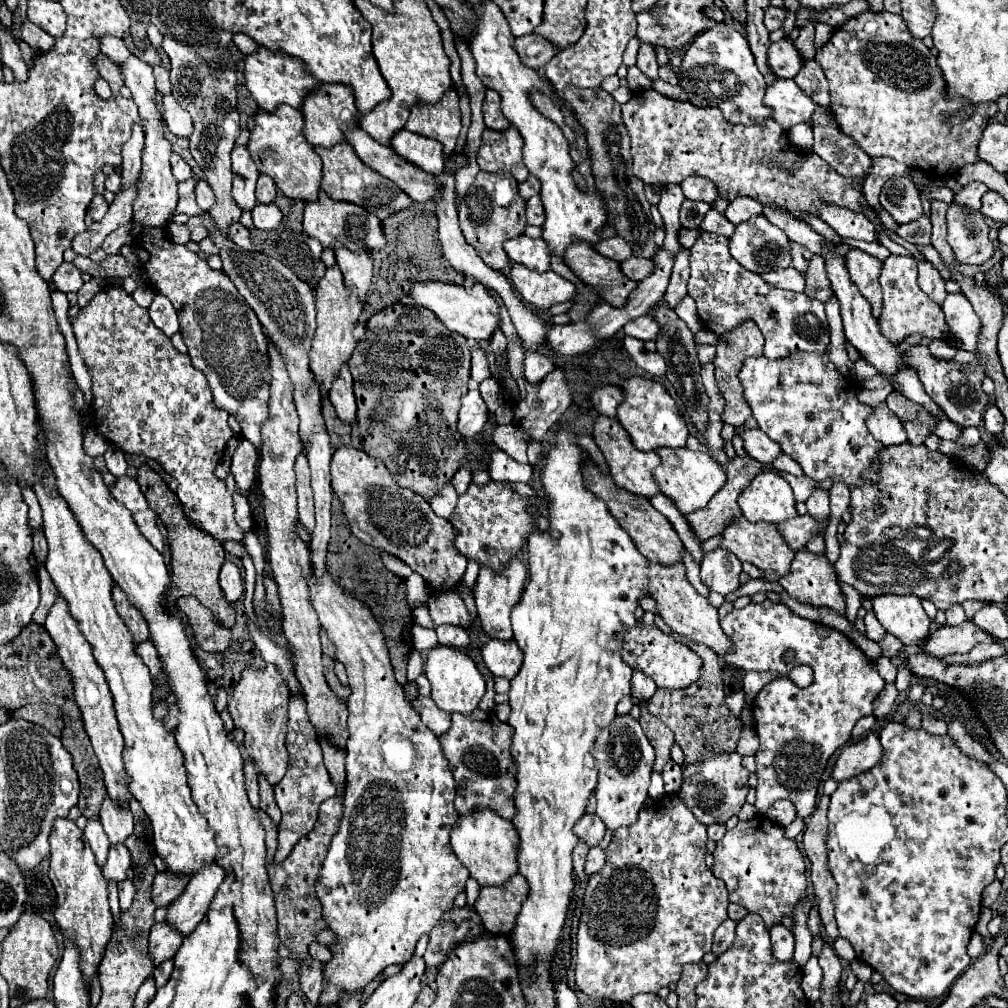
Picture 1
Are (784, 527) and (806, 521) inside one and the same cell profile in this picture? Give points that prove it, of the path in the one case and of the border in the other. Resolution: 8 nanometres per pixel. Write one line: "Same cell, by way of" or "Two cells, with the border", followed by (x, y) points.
Same cell, by way of (795, 522)

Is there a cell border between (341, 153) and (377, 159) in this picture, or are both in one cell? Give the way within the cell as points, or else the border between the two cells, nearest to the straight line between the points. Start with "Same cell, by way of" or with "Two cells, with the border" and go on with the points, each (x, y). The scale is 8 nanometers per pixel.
Two cells, with the border (345, 141), (350, 143), (361, 163), (367, 164), (373, 171), (378, 172), (380, 176), (384, 176), (385, 179), (391, 180), (413, 201)

